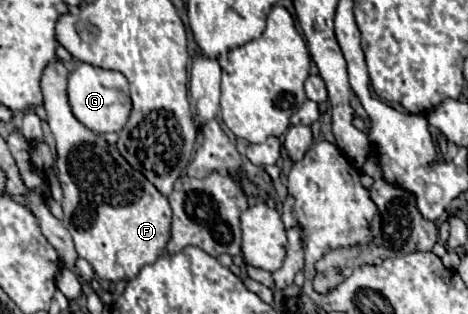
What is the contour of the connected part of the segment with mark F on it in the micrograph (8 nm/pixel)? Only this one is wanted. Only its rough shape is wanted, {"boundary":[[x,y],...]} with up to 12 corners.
{"boundary":[[42,75],[62,225],[94,273],[134,279],[168,243],[168,199]]}

